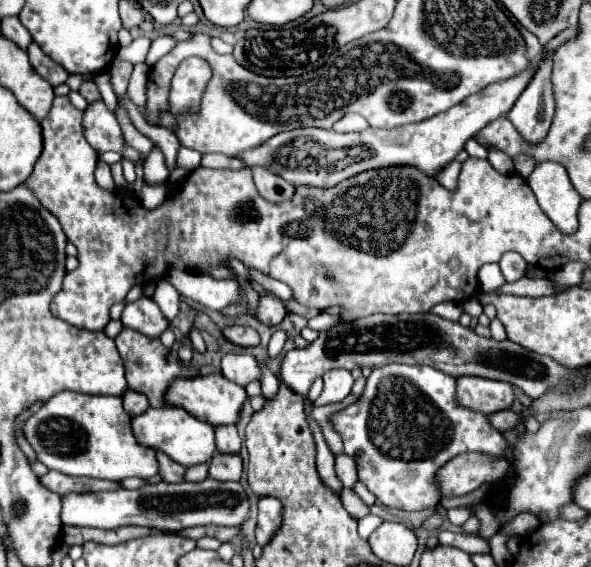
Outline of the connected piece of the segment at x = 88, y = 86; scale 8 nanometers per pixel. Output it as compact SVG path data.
M85 81L81 87L79 87L79 93L87 99L87 103L93 103L93 101L99 101L101 95L97 91L97 85L93 81Z

